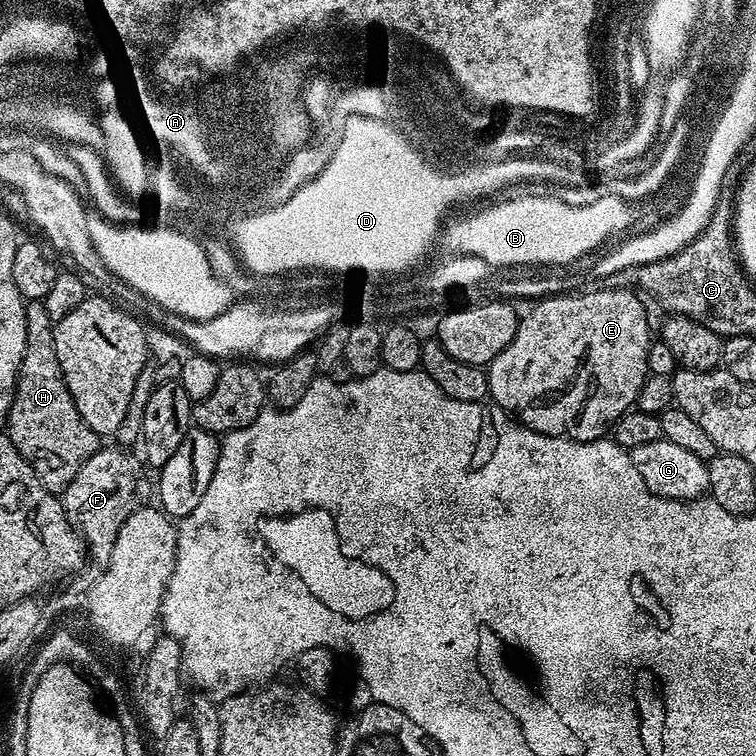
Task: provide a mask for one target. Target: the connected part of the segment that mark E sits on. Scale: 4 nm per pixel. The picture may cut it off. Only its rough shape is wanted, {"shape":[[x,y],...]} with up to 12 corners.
{"shape":[[635,291],[549,295],[487,365],[523,427],[609,435],[648,376]]}

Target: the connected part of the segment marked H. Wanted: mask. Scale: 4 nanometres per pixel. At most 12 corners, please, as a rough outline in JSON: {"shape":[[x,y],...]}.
{"shape":[[43,300],[26,350],[6,434],[62,494],[101,437],[78,414]]}

